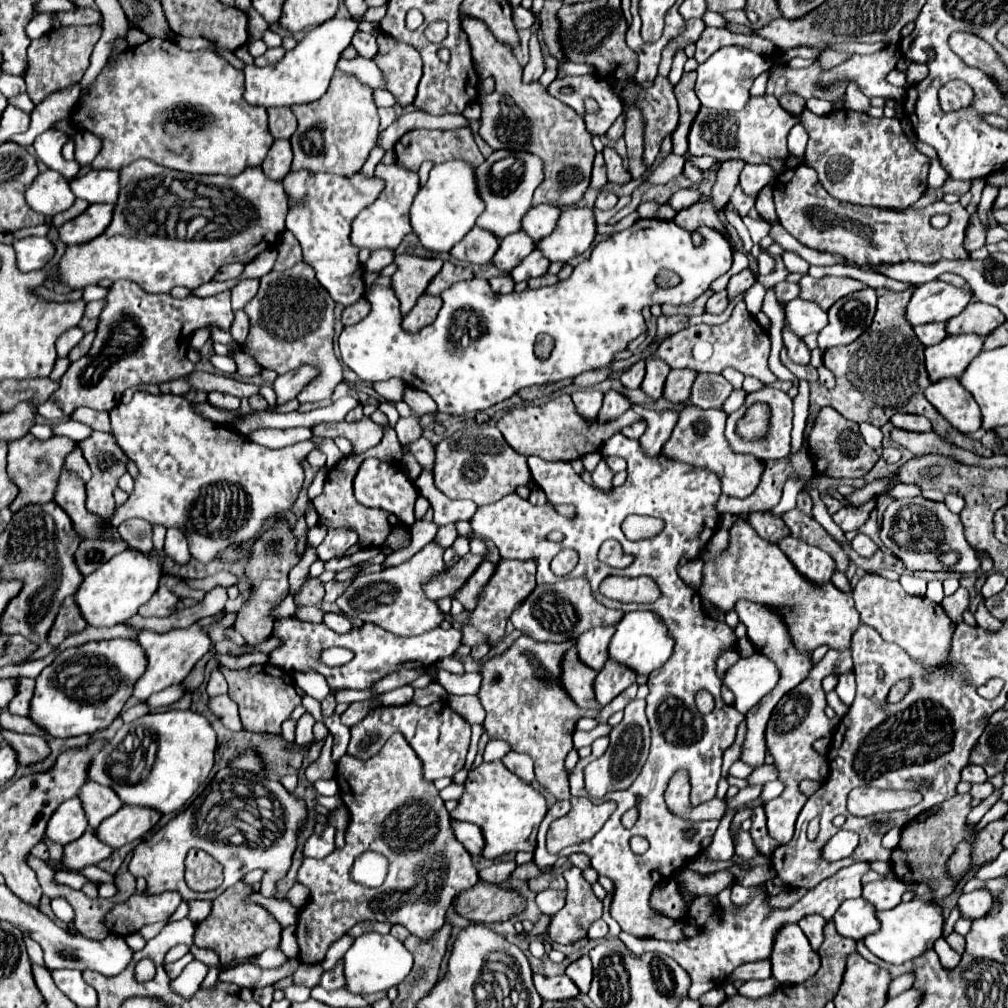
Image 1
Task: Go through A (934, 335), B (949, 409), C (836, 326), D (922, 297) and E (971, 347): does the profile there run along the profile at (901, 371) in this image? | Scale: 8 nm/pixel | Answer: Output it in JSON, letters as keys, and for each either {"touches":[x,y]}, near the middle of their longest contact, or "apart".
{"A":{"touches":[917,337]},"B":{"touches":[941,414]},"C":{"touches":[862,332]},"D":{"touches":[907,305]},"E":{"touches":[925,365]}}

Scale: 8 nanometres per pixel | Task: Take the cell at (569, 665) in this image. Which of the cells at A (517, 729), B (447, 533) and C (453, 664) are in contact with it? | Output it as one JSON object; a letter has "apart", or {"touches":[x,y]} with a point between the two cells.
{"A":{"touches":[565,689]},"B":"apart","C":"apart"}

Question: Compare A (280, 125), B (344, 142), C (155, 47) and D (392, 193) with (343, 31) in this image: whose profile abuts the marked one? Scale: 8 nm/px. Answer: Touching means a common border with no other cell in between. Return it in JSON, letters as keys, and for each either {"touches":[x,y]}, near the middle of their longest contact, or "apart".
{"A":{"touches":[278,107]},"B":{"touches":[320,96]},"C":{"touches":[244,92]},"D":"apart"}

